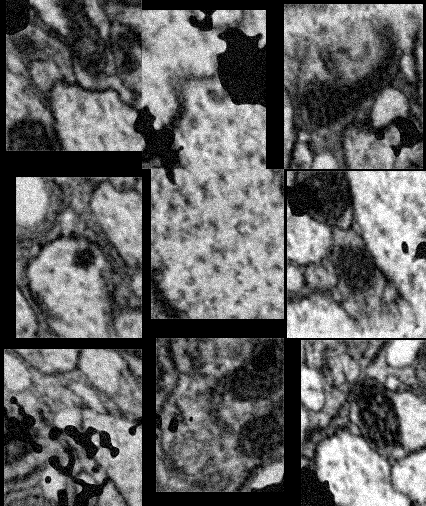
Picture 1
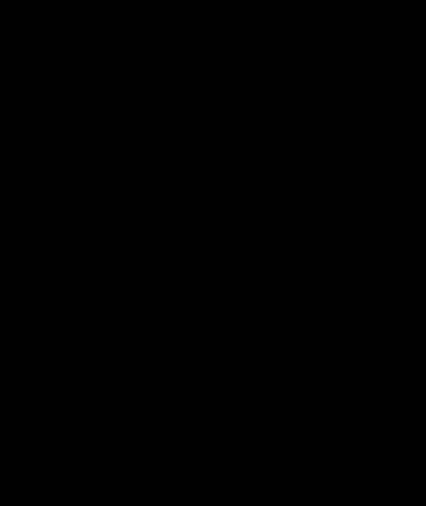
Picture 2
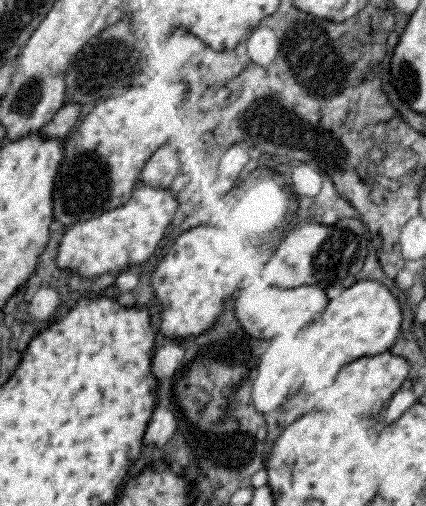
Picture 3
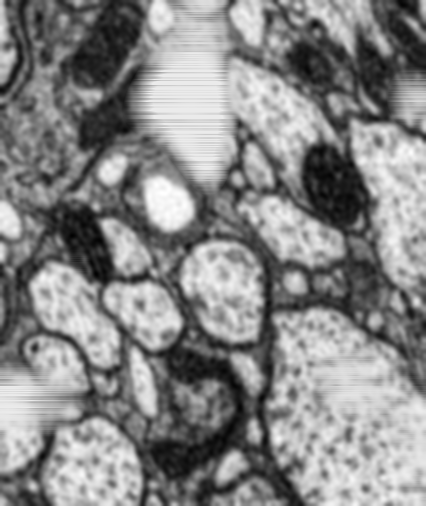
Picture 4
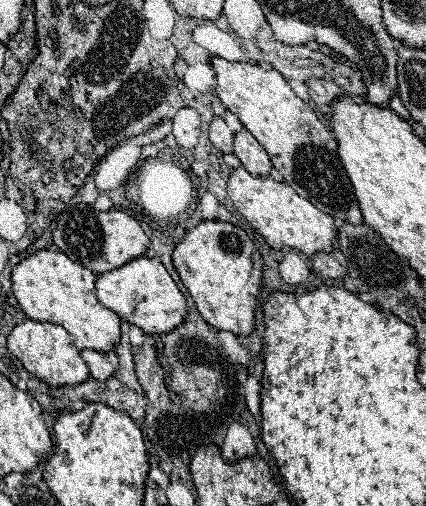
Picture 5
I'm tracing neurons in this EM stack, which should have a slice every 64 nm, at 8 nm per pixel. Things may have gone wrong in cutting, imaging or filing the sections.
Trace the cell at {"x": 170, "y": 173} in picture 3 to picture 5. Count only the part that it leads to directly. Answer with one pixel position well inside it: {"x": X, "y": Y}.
{"x": 256, "y": 159}

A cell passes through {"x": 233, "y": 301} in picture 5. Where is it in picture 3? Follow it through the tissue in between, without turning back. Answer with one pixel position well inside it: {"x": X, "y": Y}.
{"x": 196, "y": 276}

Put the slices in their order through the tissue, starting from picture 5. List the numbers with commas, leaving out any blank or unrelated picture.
5, 1, 4, 3

